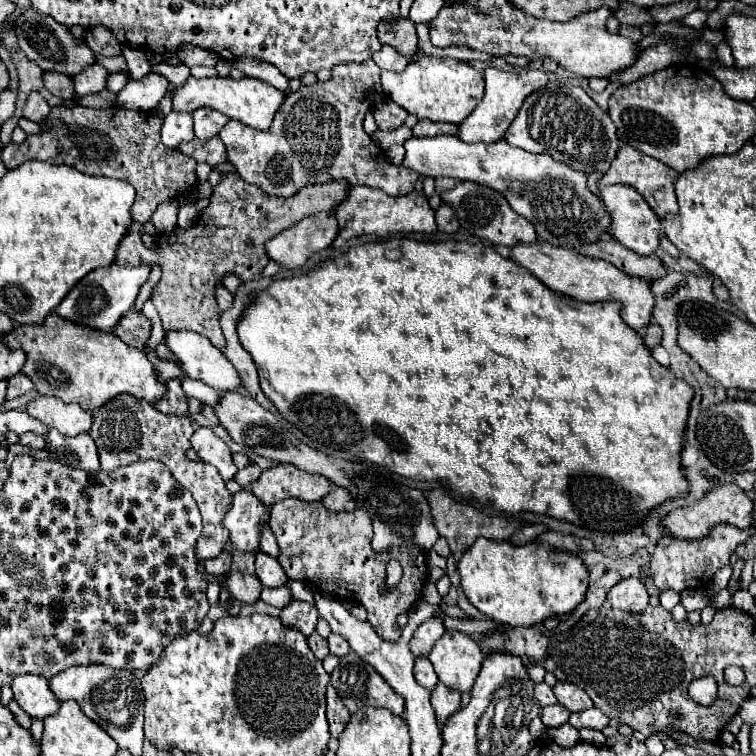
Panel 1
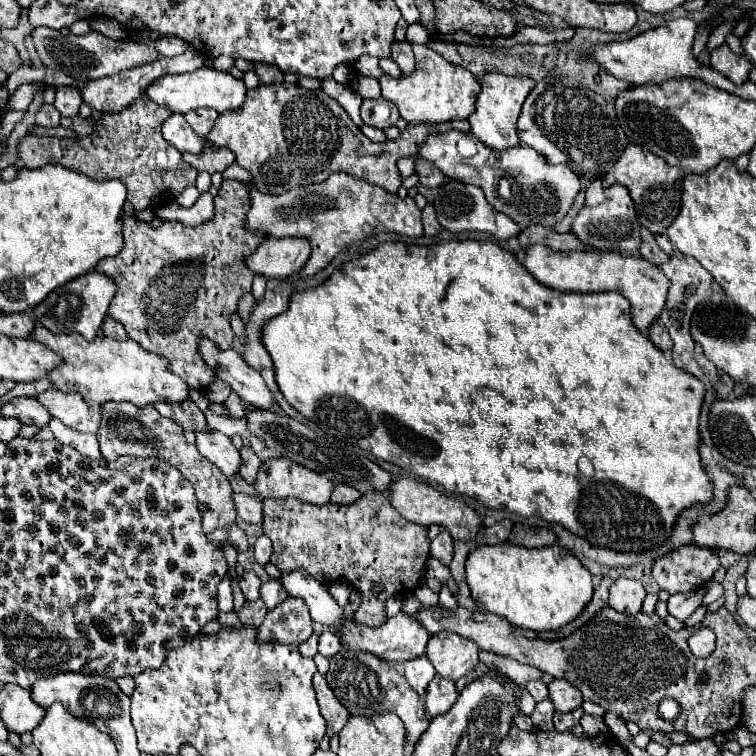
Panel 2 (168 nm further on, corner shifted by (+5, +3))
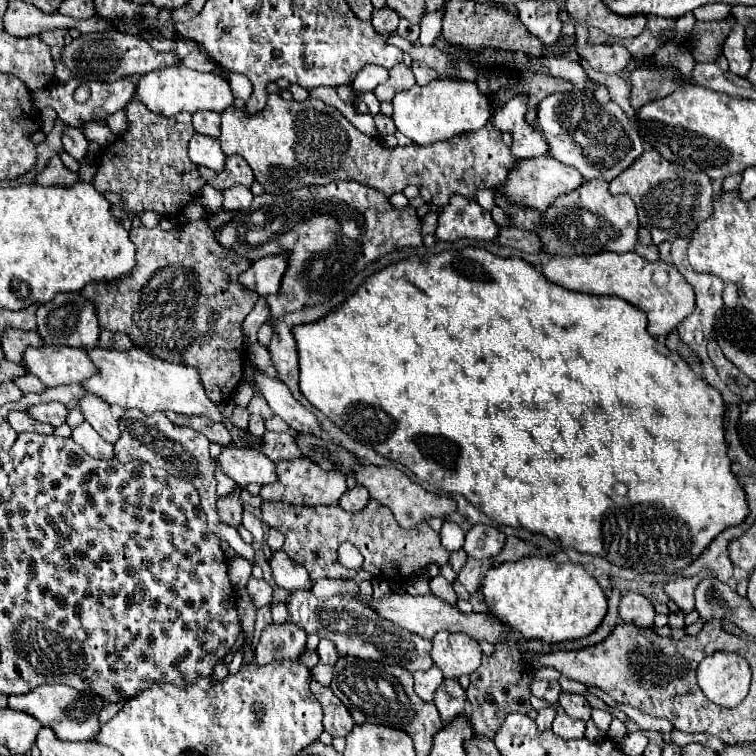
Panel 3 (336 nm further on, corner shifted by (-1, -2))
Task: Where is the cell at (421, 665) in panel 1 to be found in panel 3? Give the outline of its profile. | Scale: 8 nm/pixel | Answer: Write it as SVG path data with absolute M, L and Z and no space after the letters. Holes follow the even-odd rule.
M431 666L429 670L419 670L413 674L415 680L415 692L421 700L425 702L433 702L433 694L439 688L439 684L443 682L443 674L439 672L439 668Z

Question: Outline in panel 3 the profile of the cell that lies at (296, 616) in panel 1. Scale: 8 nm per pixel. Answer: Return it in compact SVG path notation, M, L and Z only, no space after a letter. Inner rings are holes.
M293 622L269 624L259 638L255 648L255 660L259 666L265 666L273 660L291 660L301 656L307 644L307 634L301 626Z

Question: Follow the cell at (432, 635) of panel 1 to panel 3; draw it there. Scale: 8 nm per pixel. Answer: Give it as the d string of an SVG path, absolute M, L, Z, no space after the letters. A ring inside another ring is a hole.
M291 592L289 596L289 618L305 628L307 634L319 634L319 638L329 638L335 642L341 656L355 656L363 660L377 660L391 666L401 666L409 672L427 670L433 666L429 656L431 640L415 636L389 620L381 618L375 610L355 598L329 598L319 600L311 592Z

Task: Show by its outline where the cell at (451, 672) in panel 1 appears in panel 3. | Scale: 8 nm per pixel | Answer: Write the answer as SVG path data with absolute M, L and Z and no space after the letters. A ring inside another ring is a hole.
M439 632L433 638L431 658L445 678L459 678L481 666L481 646L467 634Z

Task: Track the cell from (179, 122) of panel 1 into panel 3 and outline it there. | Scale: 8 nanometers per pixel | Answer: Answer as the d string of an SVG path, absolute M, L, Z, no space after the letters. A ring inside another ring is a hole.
M195 134L189 140L189 158L195 164L207 166L215 172L223 170L223 164L225 164L225 154L221 152L219 140L217 138L207 138L203 134Z

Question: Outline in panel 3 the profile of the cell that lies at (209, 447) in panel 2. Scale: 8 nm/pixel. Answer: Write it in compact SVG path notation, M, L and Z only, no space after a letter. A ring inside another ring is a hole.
M225 446L217 458L219 468L233 478L241 488L245 488L251 482L257 484L271 484L277 480L275 476L275 464L263 456L257 448L237 448L237 446Z

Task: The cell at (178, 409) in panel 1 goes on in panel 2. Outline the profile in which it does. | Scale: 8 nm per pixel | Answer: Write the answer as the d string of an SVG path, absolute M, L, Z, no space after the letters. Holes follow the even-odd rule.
M183 401L183 403L173 403L173 405L157 403L155 409L161 415L177 421L185 431L205 431L205 433L211 431L205 421L205 415L201 413L201 409L193 401Z

